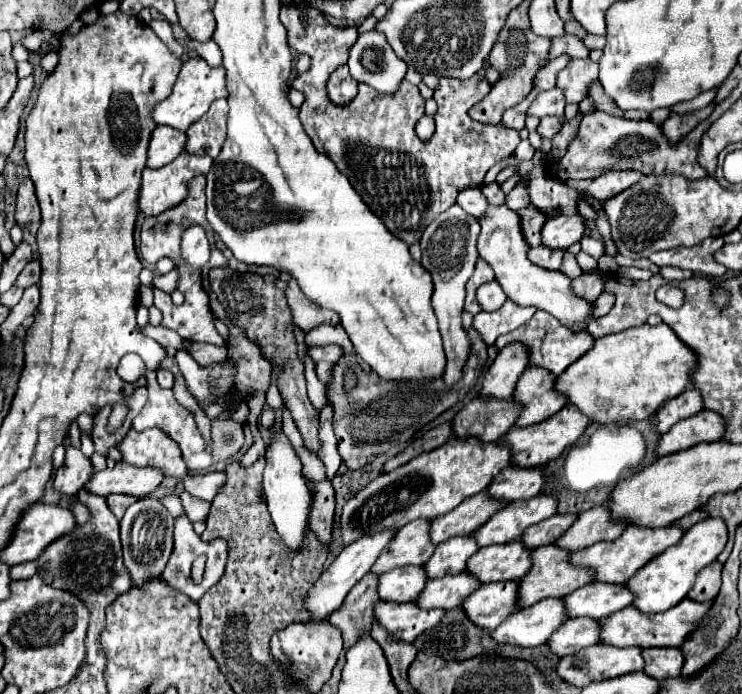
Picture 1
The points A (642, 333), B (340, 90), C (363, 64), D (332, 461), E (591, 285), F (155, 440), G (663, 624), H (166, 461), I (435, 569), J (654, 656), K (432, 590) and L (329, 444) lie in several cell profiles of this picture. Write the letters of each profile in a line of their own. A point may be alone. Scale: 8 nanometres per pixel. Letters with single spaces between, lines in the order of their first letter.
A
B
C
D L
E
F H
G
I
J
K

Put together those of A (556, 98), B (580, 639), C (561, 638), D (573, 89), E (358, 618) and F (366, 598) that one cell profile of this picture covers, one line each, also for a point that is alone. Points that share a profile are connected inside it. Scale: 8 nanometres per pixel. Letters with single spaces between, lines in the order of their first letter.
A
B C
D
E F

